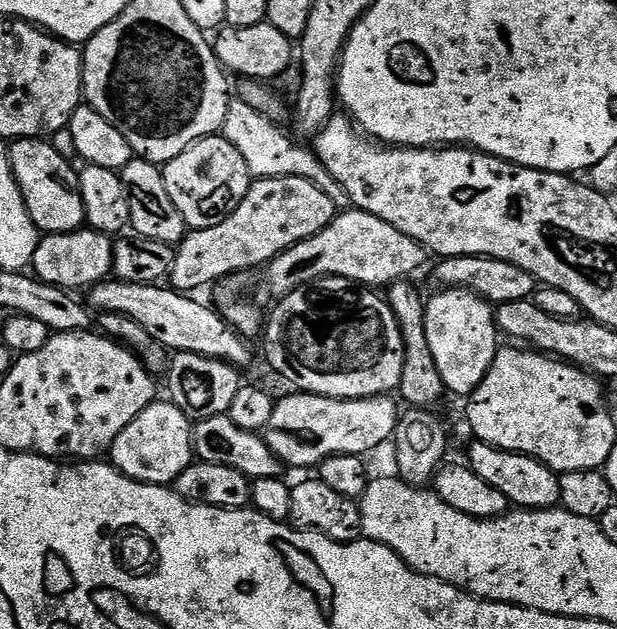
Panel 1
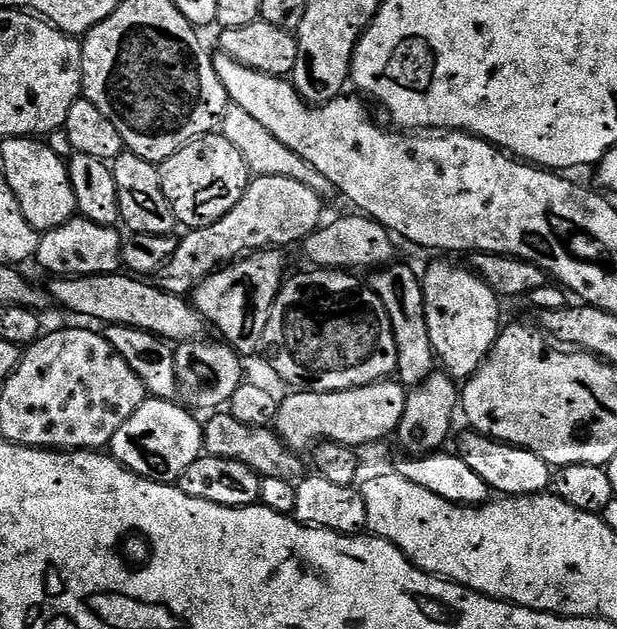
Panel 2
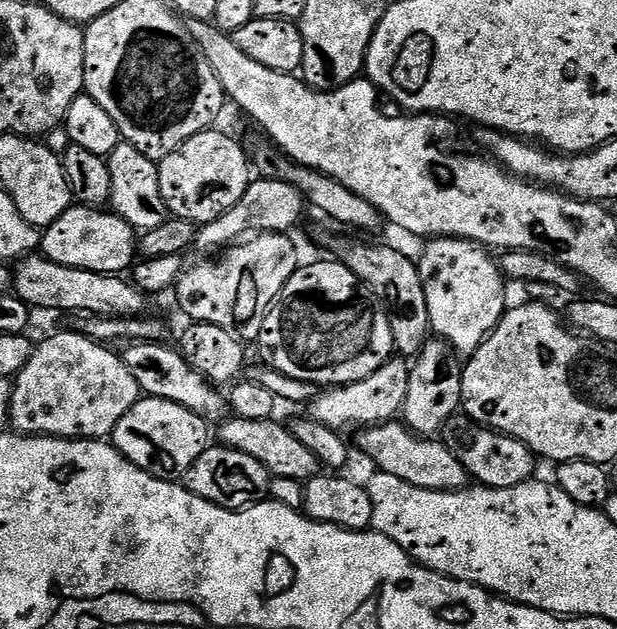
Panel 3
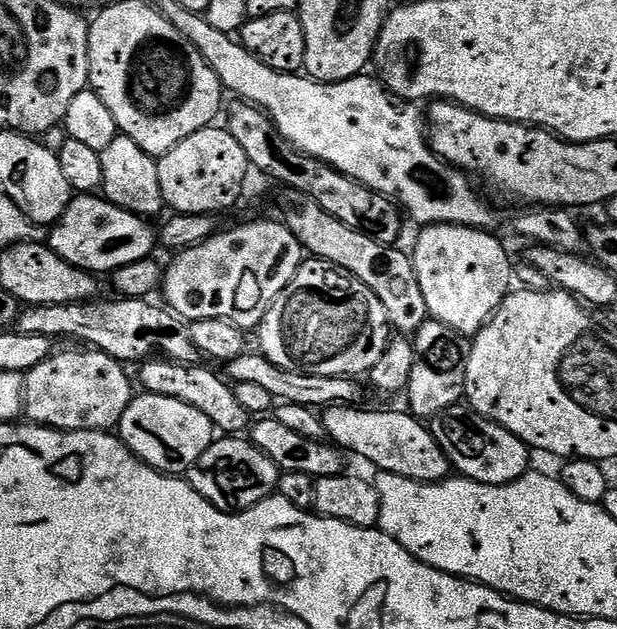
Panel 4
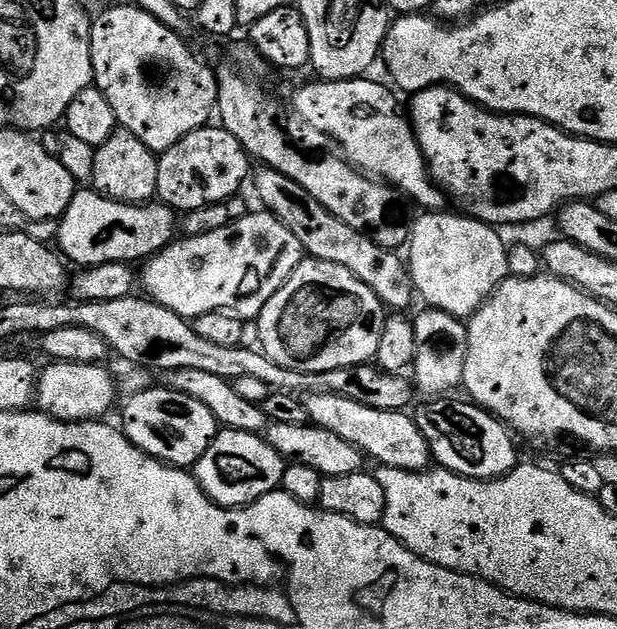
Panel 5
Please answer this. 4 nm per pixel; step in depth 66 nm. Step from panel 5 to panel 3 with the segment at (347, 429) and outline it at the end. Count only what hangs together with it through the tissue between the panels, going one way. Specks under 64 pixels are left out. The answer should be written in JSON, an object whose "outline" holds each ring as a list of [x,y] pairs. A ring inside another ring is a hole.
{"outline":[[[400,422],[373,424],[365,427],[360,434],[361,450],[376,463],[379,471],[394,474],[394,478],[402,478],[402,482],[410,482],[410,486],[435,492],[459,492],[469,487],[467,470],[439,439],[417,436],[411,428]]]}

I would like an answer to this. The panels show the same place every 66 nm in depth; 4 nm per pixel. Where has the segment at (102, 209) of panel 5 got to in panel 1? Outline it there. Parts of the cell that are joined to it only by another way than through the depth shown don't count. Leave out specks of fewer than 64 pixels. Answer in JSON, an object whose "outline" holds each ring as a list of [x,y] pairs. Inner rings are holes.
{"outline":[[[87,226],[77,232],[48,234],[36,245],[30,268],[36,279],[43,284],[53,284],[65,290],[88,290],[93,284],[99,284],[112,276],[113,243],[113,237]]]}

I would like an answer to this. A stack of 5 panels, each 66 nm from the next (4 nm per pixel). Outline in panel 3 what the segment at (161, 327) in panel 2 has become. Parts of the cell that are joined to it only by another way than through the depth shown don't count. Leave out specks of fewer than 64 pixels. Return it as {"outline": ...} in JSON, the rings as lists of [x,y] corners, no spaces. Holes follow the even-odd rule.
{"outline":[[[29,254],[15,265],[14,292],[33,309],[53,308],[56,312],[80,312],[76,314],[94,316],[143,316],[149,311],[149,297],[141,288],[137,288],[131,279],[111,272],[91,272],[90,270],[67,268],[58,262],[46,259],[43,254]]]}

